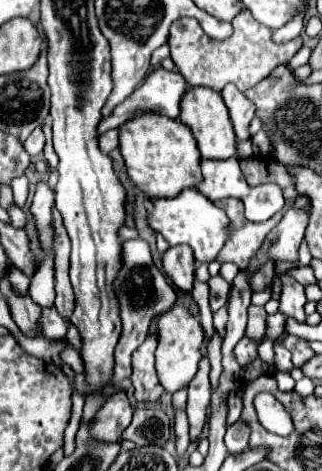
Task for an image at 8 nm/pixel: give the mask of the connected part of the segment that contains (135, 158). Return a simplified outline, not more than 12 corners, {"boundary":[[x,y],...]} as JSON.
{"boundary":[[140,113],[118,127],[128,177],[146,197],[200,181],[196,139]]}

